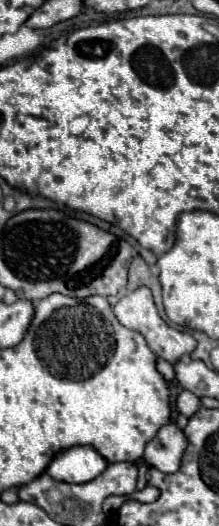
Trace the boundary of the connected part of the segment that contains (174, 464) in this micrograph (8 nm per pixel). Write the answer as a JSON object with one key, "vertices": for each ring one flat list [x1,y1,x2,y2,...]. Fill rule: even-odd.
{"vertices":[[168,423,158,431,156,439,148,443,144,451,144,465,162,473,176,473,180,471,186,447,188,439,184,431,176,423]]}

